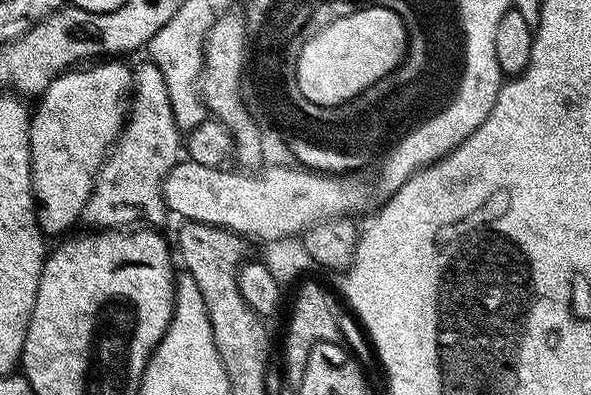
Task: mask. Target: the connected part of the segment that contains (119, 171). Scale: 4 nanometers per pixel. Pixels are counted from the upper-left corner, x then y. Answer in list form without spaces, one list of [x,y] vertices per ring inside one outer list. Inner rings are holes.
[[[143,60],[139,67],[137,65],[134,67],[129,113],[114,146],[103,160],[99,175],[95,177],[93,192],[83,209],[82,225],[100,230],[131,228],[136,224],[146,224],[151,228],[162,227],[162,222],[169,218],[169,211],[163,199],[163,181],[180,162],[182,154],[179,153],[184,153],[185,150],[184,139],[179,137],[181,131],[173,120],[173,104],[169,104],[169,88],[165,88],[165,76],[161,76],[161,68],[157,68],[150,60]]]

